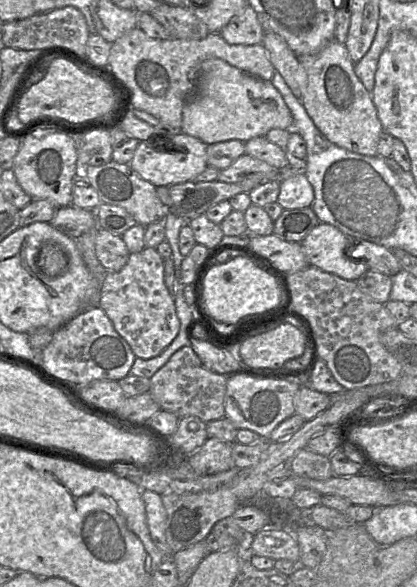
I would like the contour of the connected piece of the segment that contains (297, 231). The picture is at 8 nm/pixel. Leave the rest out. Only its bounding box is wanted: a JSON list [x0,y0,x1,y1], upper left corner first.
[274,207,320,242]

